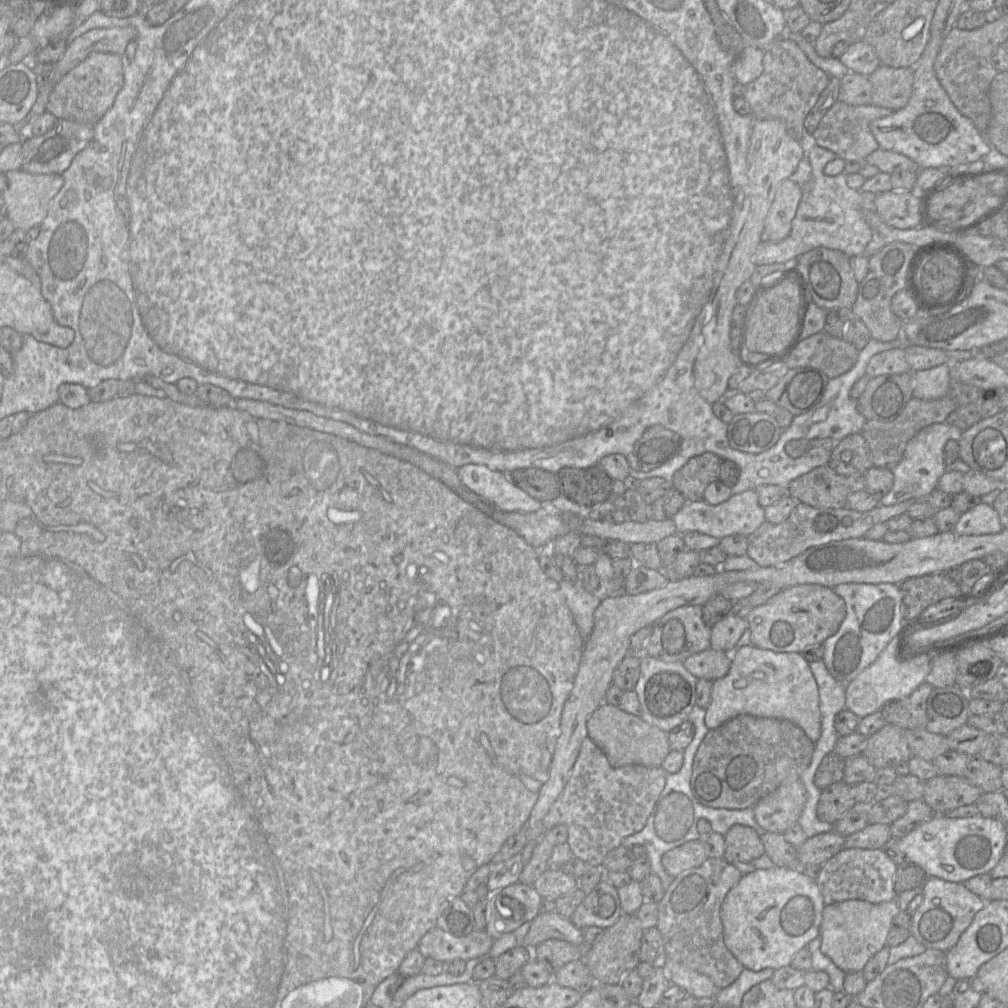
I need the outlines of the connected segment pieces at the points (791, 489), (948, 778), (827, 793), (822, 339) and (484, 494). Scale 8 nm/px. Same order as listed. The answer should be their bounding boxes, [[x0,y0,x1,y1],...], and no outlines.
[[786,465,850,508],[923,774,982,815],[817,781,855,824],[786,331,858,379],[456,464,542,513]]

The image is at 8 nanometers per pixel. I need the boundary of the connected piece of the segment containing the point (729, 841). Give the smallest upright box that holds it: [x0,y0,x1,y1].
[724,825,765,863]

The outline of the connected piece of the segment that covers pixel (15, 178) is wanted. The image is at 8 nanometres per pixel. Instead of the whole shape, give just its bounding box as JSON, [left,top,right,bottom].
[2,169,64,231]

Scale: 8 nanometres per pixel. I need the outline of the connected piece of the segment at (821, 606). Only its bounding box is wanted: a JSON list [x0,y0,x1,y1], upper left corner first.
[747,584,845,653]

